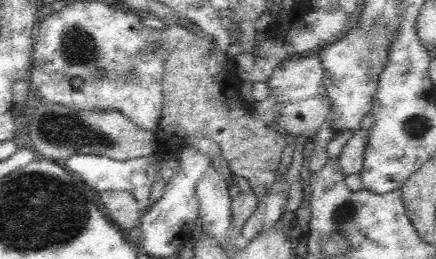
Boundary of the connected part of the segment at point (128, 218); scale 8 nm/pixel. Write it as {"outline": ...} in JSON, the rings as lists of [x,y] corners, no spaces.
{"outline":[[[103,191],[100,201],[106,207],[106,213],[112,223],[118,223],[120,229],[132,229],[142,216],[138,202],[129,191]]]}

